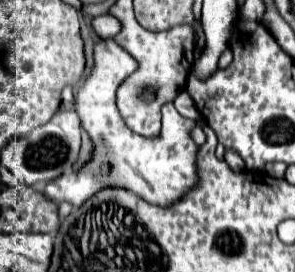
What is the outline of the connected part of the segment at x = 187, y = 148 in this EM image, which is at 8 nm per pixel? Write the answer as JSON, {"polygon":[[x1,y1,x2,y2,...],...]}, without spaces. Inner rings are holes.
{"polygon":[[112,39,100,41,96,45,94,57,94,71,74,95,74,107,82,121,82,127,90,133,92,143,96,145,94,159,78,173,70,173,50,181,44,187,44,195,56,203,68,201,74,207,80,207,96,191,112,185,128,187,148,203,156,203,162,207,174,203,198,181,194,169,198,145,190,137,190,129,196,125,196,121,184,119,174,107,162,107,162,131,158,139,146,139,132,133,126,127,120,111,116,111,116,87,120,87,120,81,136,71,136,59,132,59,128,51,122,51,122,47]]}

